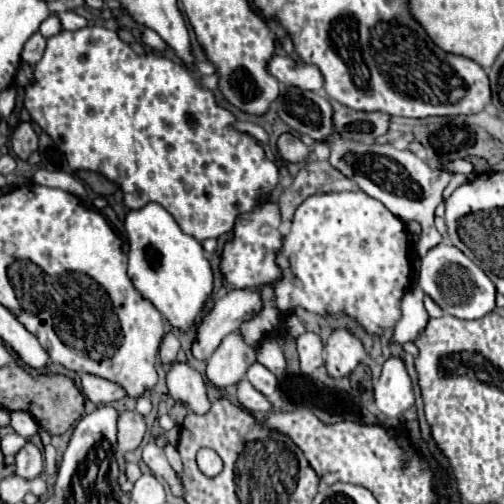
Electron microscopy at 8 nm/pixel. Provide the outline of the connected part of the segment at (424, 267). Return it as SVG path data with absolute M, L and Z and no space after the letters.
M437 244L421 258L419 268L419 286L425 294L429 294L447 314L463 320L483 318L495 308L495 286L487 278L487 274L469 260L459 248L453 244Z

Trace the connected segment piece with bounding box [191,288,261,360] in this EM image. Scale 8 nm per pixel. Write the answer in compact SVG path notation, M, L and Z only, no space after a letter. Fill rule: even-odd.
M257 288L245 290L231 290L221 300L213 304L213 308L201 318L195 340L191 344L193 358L207 360L221 340L235 332L241 322L253 318L253 314L261 308L261 298Z

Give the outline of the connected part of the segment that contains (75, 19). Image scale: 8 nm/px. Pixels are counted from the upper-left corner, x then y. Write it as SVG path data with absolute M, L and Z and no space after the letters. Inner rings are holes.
M71 10L59 14L59 20L61 20L61 28L63 28L63 30L79 30L79 28L87 26L87 20L85 20L83 16L71 12Z

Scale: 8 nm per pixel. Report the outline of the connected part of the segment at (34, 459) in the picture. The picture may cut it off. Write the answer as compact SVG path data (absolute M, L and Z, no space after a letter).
M27 442L27 446L23 450L17 452L15 456L15 470L21 478L37 478L43 472L43 456L39 452L39 448L33 442Z

